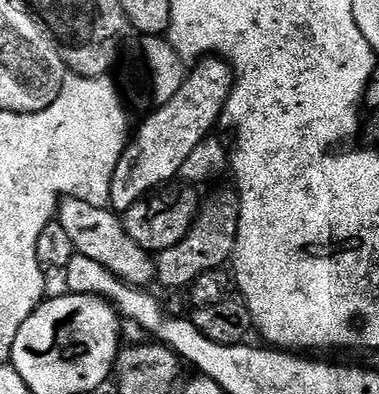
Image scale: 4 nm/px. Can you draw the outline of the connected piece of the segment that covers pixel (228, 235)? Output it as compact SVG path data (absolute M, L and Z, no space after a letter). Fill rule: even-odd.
M235 191L216 192L203 201L200 214L190 234L178 242L178 246L170 246L170 250L159 253L155 257L156 280L168 288L184 288L196 279L207 277L215 268L233 259L236 251L236 235L240 225L240 197Z

